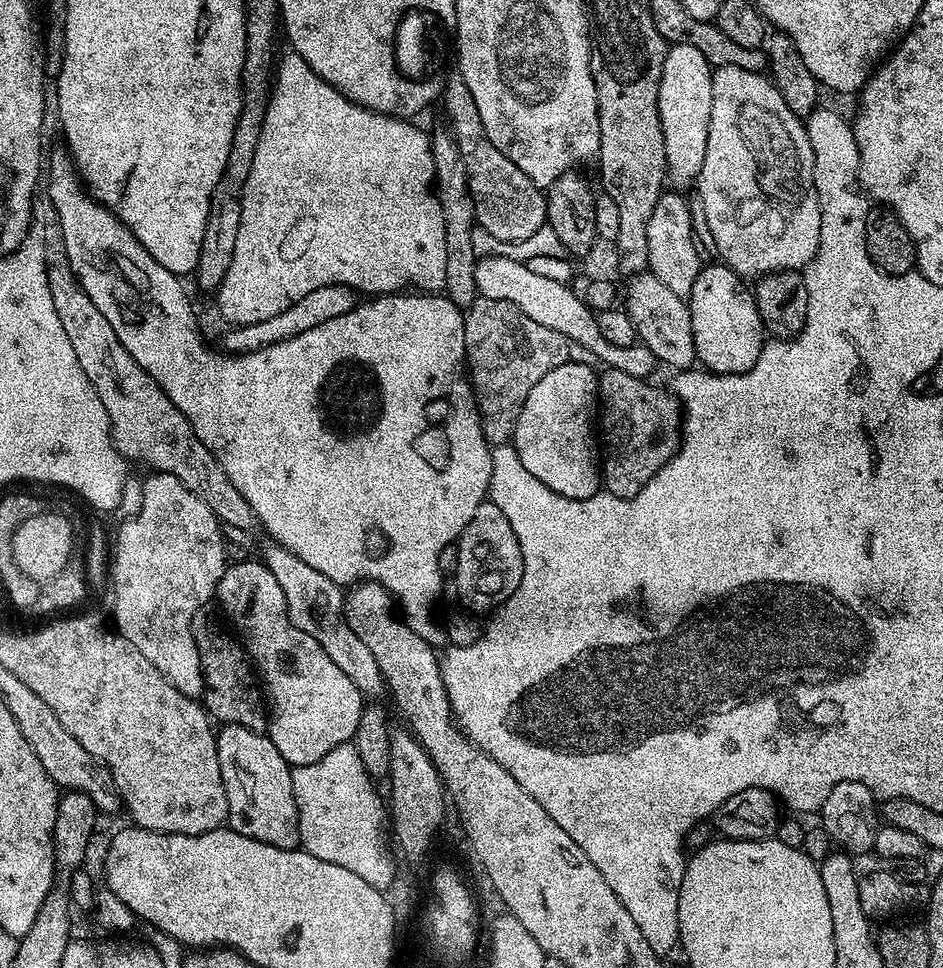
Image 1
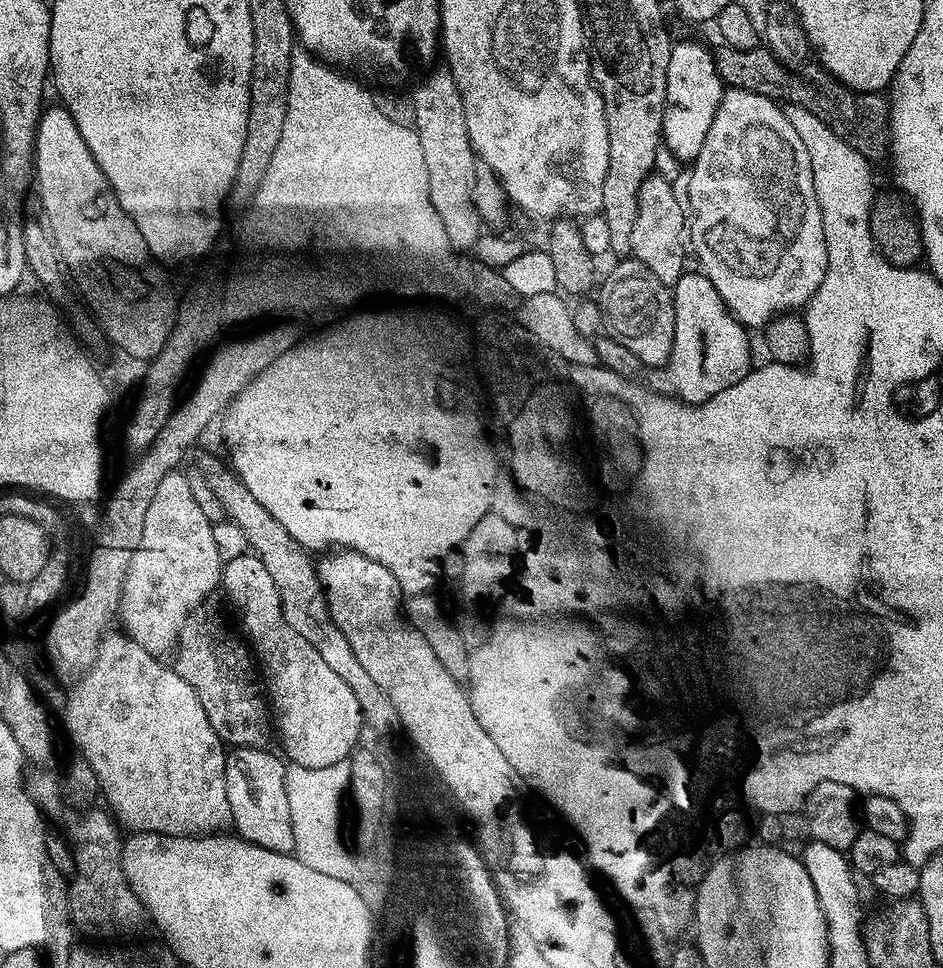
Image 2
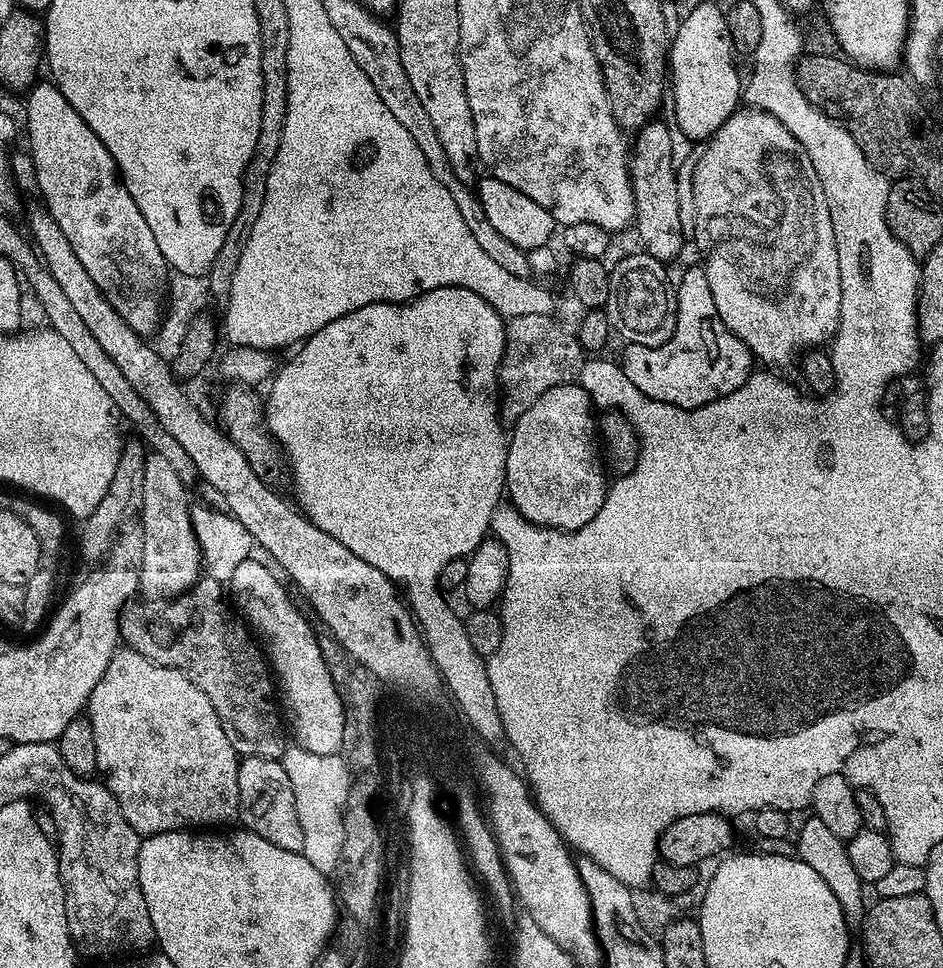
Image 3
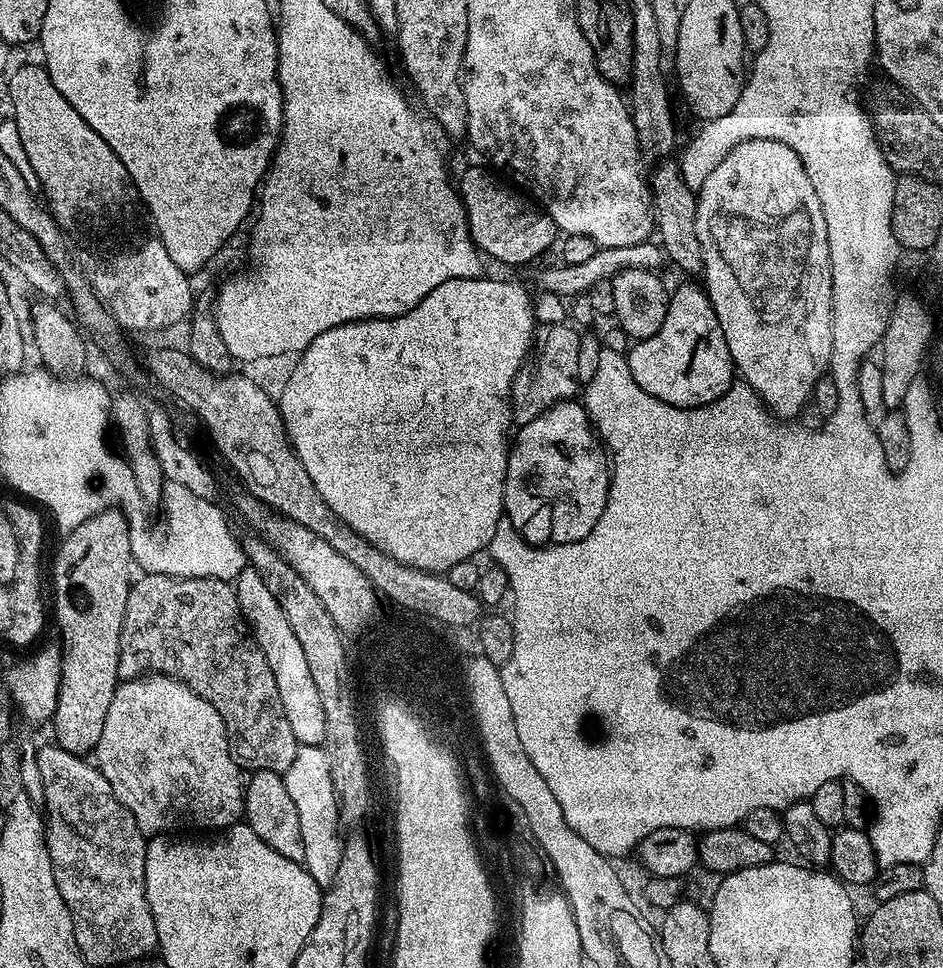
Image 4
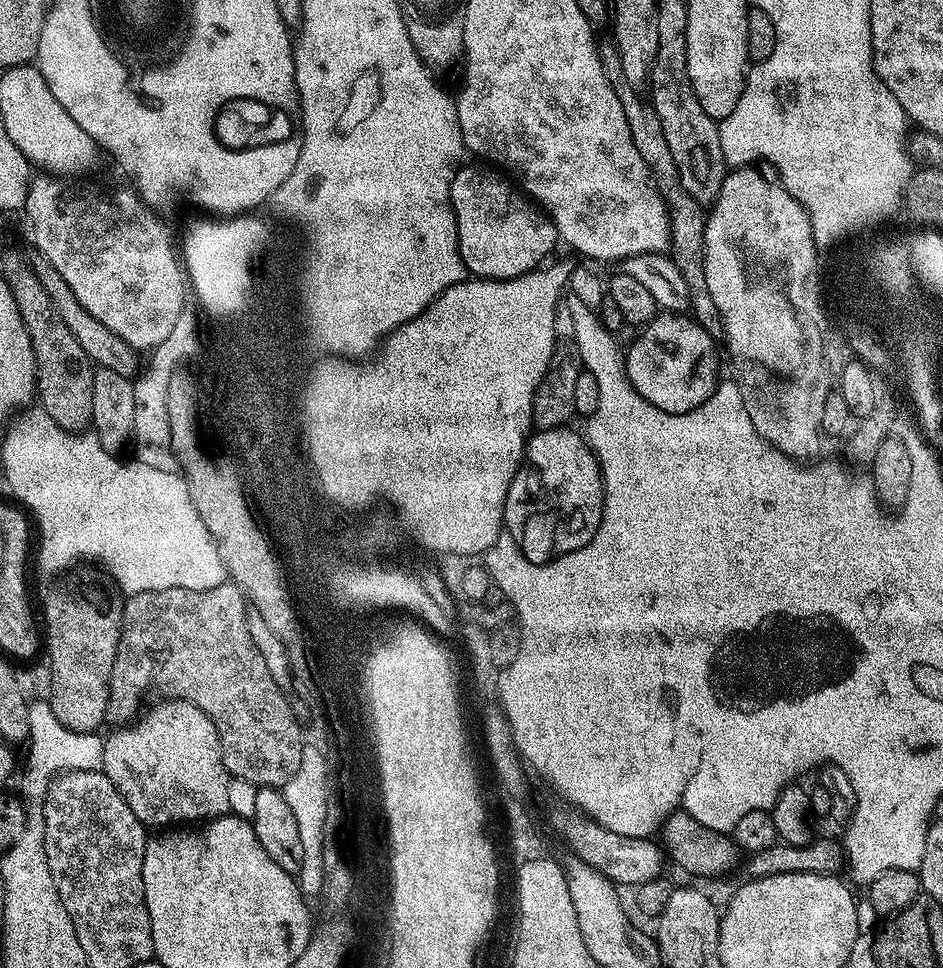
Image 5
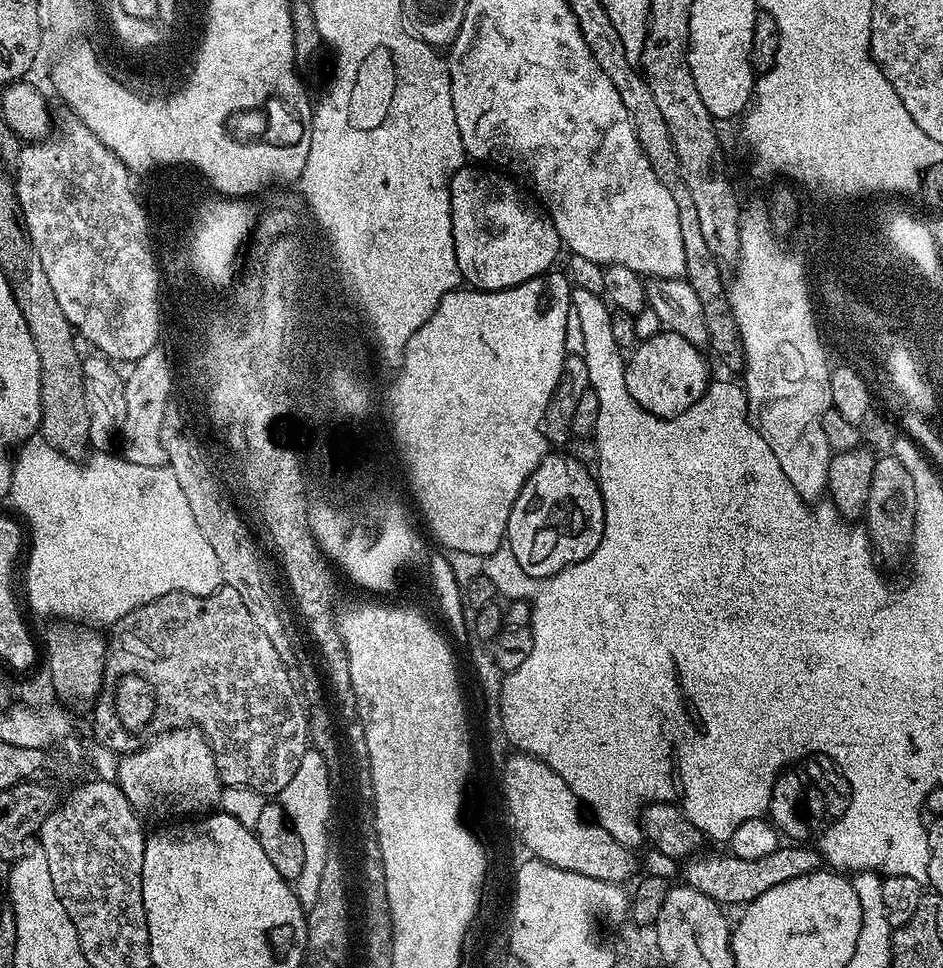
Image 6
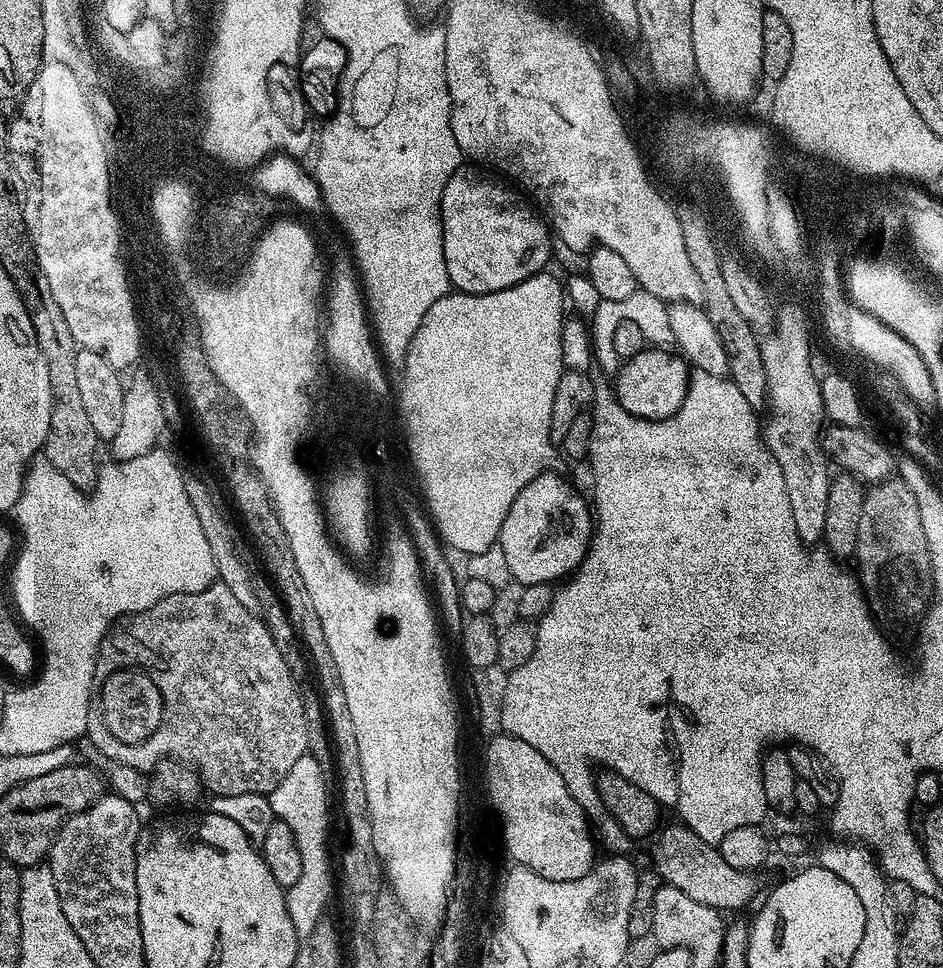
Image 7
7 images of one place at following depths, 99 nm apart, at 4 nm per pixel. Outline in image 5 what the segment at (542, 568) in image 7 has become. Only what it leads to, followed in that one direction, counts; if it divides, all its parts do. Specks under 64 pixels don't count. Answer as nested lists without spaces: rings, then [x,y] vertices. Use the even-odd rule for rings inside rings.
[[[568,426],[542,428],[529,435],[524,446],[524,460],[516,477],[510,482],[510,490],[504,503],[504,528],[514,538],[522,554],[530,562],[546,564],[549,560],[578,550],[594,538],[604,513],[604,476],[600,473],[600,461],[588,447],[583,435],[571,432]]]

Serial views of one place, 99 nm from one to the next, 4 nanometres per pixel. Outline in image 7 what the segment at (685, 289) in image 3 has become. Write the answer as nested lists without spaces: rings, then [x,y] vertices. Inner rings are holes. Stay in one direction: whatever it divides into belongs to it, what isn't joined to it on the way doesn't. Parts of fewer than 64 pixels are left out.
[[[645,346],[634,358],[623,361],[614,376],[616,402],[623,412],[639,420],[669,420],[682,406],[688,393],[690,368],[684,356],[660,346]]]

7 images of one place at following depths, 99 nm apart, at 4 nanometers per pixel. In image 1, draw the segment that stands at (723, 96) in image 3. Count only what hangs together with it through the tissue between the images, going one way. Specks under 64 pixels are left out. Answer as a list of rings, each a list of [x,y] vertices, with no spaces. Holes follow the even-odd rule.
[[[674,44],[669,47],[666,62],[662,66],[662,82],[658,86],[658,114],[662,126],[662,138],[666,146],[666,180],[673,189],[691,189],[702,170],[702,158],[706,158],[706,138],[710,130],[710,106],[712,105],[713,65],[695,46]]]

